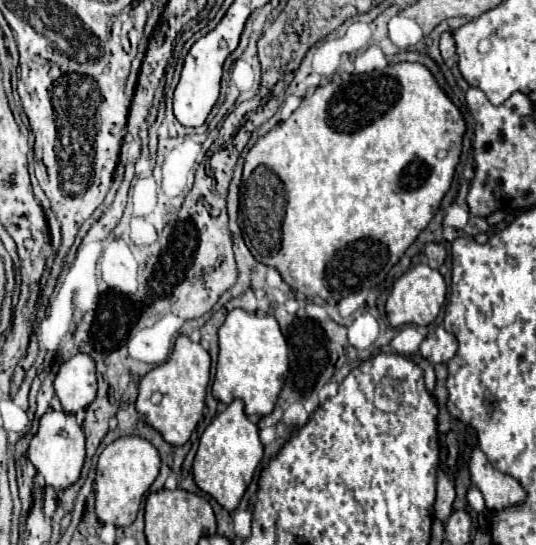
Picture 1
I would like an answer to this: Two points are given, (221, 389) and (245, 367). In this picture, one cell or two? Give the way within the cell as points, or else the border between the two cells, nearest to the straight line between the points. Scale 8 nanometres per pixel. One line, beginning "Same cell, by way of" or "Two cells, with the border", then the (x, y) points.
Same cell, by way of (235, 377)

